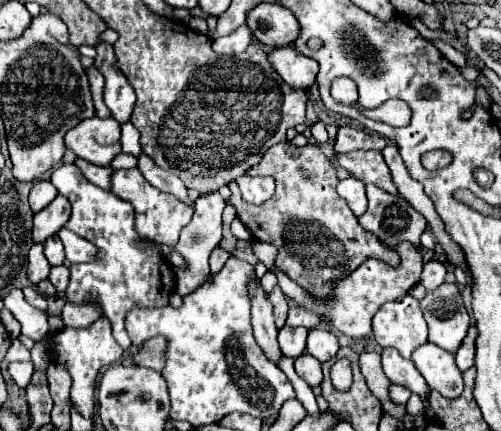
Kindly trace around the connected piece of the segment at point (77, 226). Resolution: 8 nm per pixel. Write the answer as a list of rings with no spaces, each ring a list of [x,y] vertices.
[[[60,165],[52,171],[50,181],[58,189],[62,197],[66,197],[72,205],[72,215],[66,223],[66,229],[84,237],[86,241],[100,247],[98,259],[94,263],[70,265],[70,279],[66,297],[74,303],[98,301],[104,315],[112,323],[114,339],[126,351],[132,347],[126,337],[124,317],[128,311],[136,307],[164,307],[168,305],[168,295],[174,291],[174,279],[164,279],[164,275],[172,275],[172,265],[164,259],[164,255],[156,253],[150,245],[148,251],[140,251],[136,241],[140,239],[134,231],[134,211],[132,205],[118,199],[114,193],[104,191],[92,185],[76,165]]]

